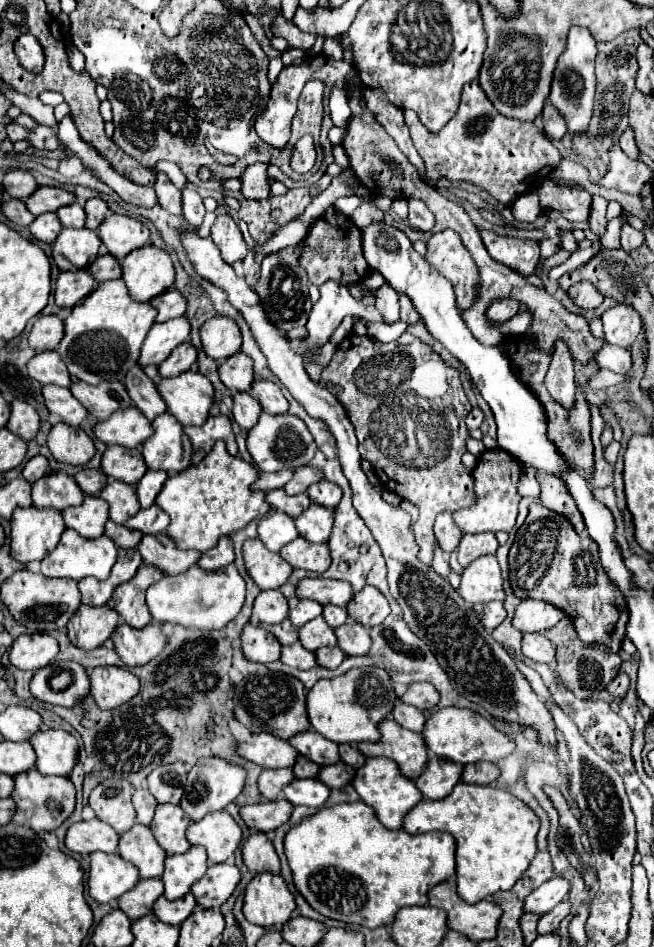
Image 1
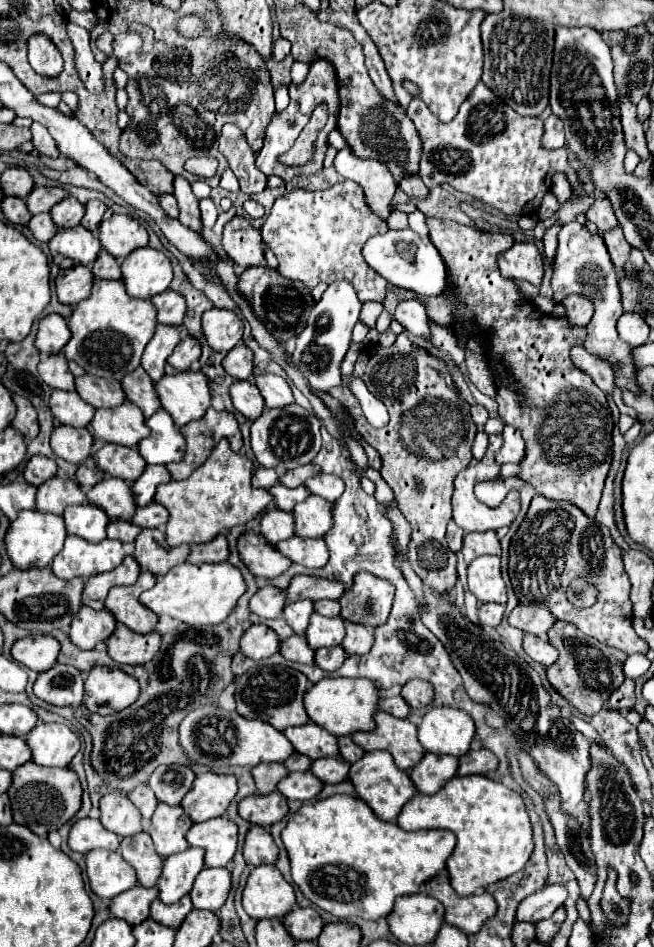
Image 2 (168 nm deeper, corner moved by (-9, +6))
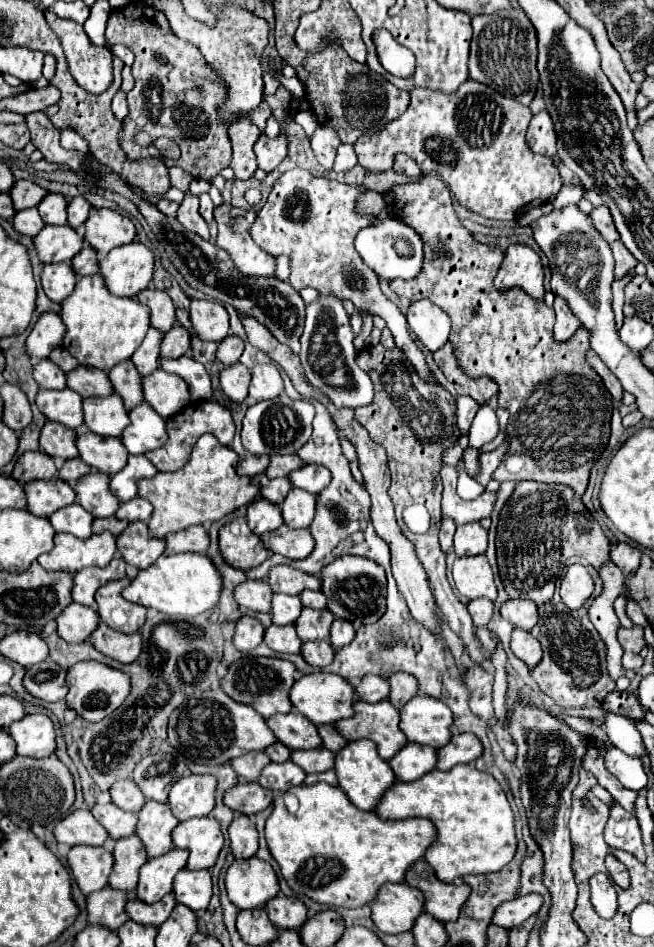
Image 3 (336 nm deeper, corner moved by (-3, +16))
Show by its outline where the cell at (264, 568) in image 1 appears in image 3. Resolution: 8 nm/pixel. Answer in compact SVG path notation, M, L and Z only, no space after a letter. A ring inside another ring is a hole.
M235 518L219 530L219 552L229 566L241 570L255 568L271 556L243 518Z

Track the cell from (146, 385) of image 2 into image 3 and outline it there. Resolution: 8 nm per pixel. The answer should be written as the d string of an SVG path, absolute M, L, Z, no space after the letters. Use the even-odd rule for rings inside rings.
M131 360L119 362L115 368L111 368L109 372L109 380L113 384L115 394L119 394L123 398L125 410L135 408L137 404L143 402L143 390L141 390L141 376L137 374L137 370L133 368Z

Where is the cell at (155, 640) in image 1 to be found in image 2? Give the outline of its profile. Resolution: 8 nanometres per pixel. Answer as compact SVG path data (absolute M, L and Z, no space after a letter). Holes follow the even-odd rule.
M121 622L107 640L107 652L119 664L145 664L155 656L159 648L161 648L159 632L137 634L127 626L121 626Z

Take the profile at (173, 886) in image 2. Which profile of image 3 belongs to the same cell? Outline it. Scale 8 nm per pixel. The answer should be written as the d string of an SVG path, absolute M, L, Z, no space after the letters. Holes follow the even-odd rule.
M173 848L159 858L149 858L139 872L137 898L141 902L153 904L153 902L159 902L165 894L169 894L173 888L175 874L183 870L187 864L187 854L189 852L185 850Z

